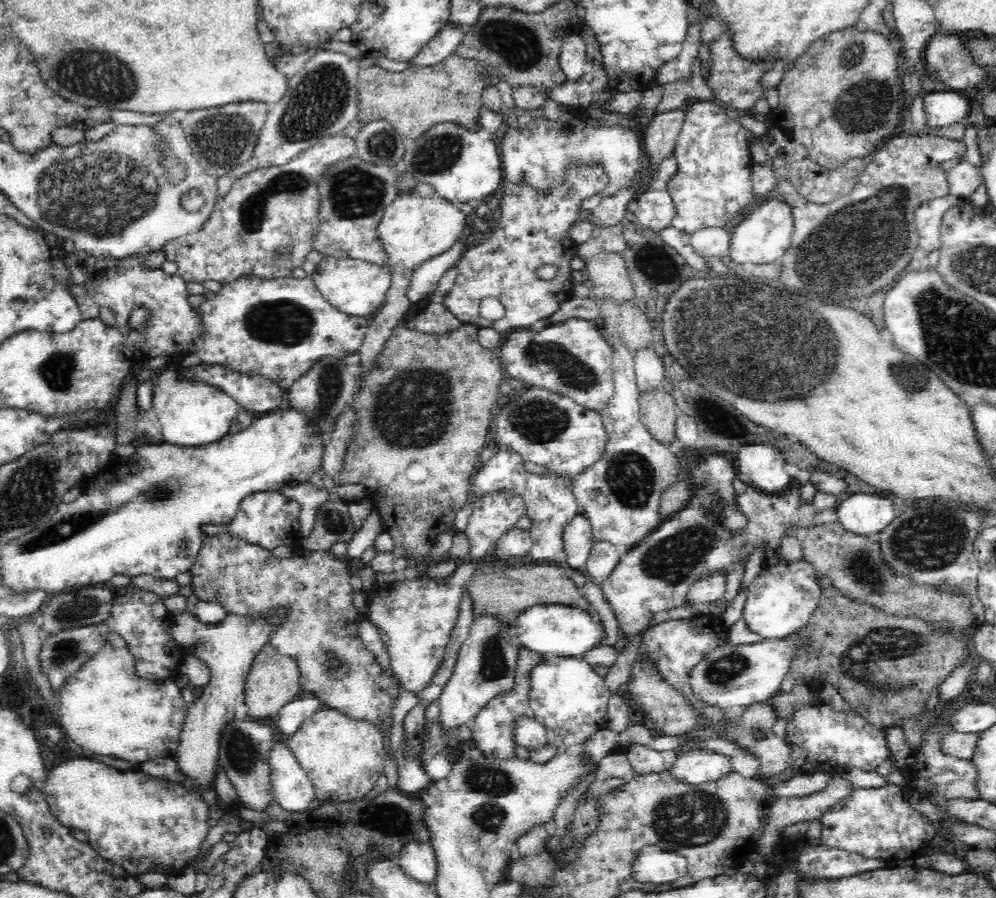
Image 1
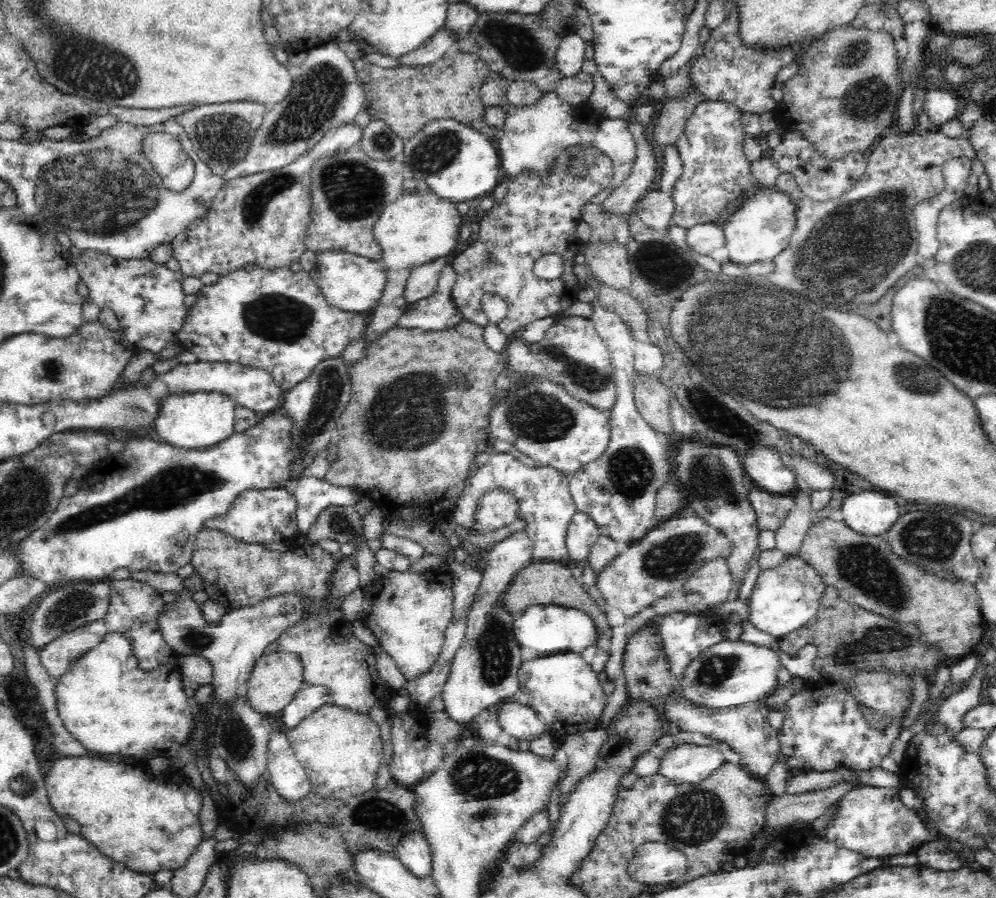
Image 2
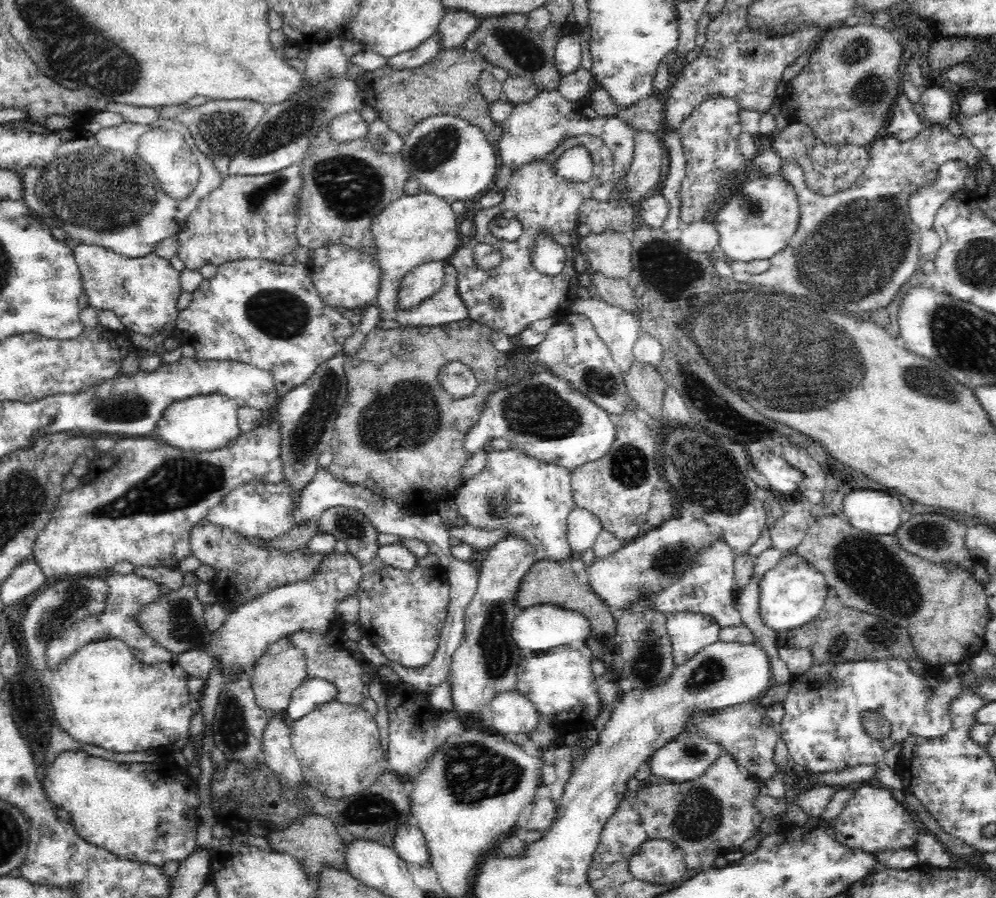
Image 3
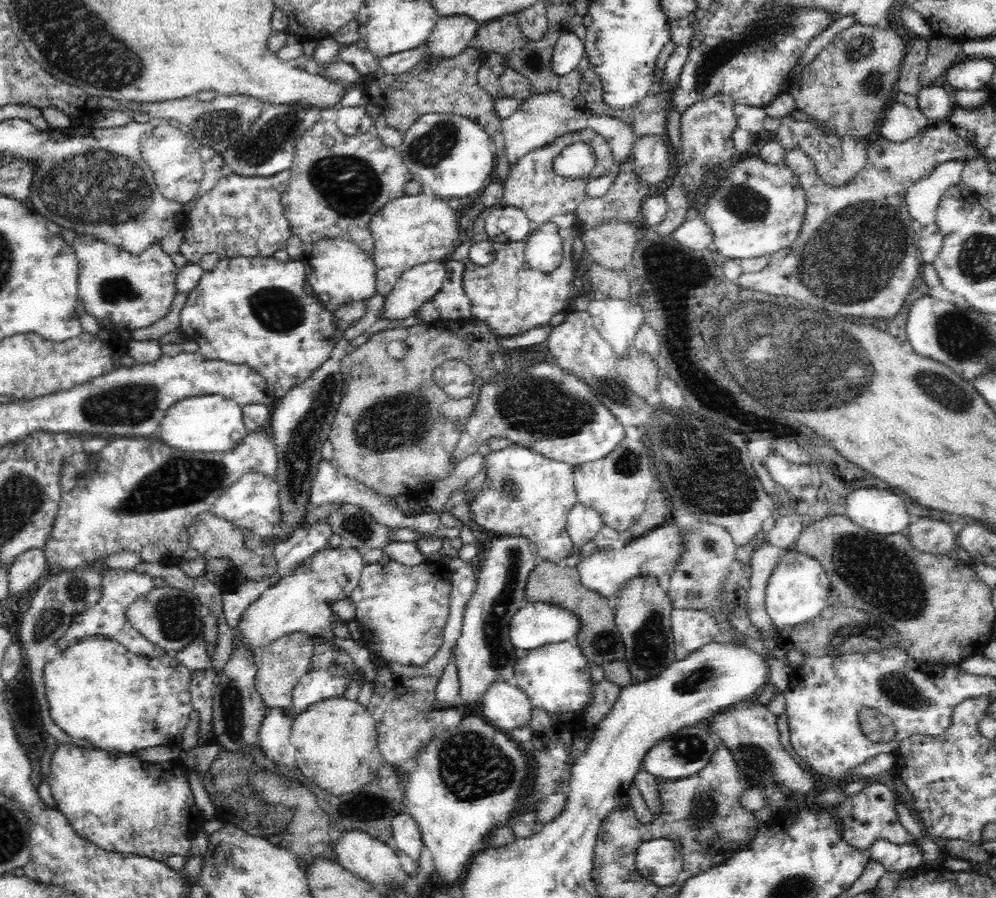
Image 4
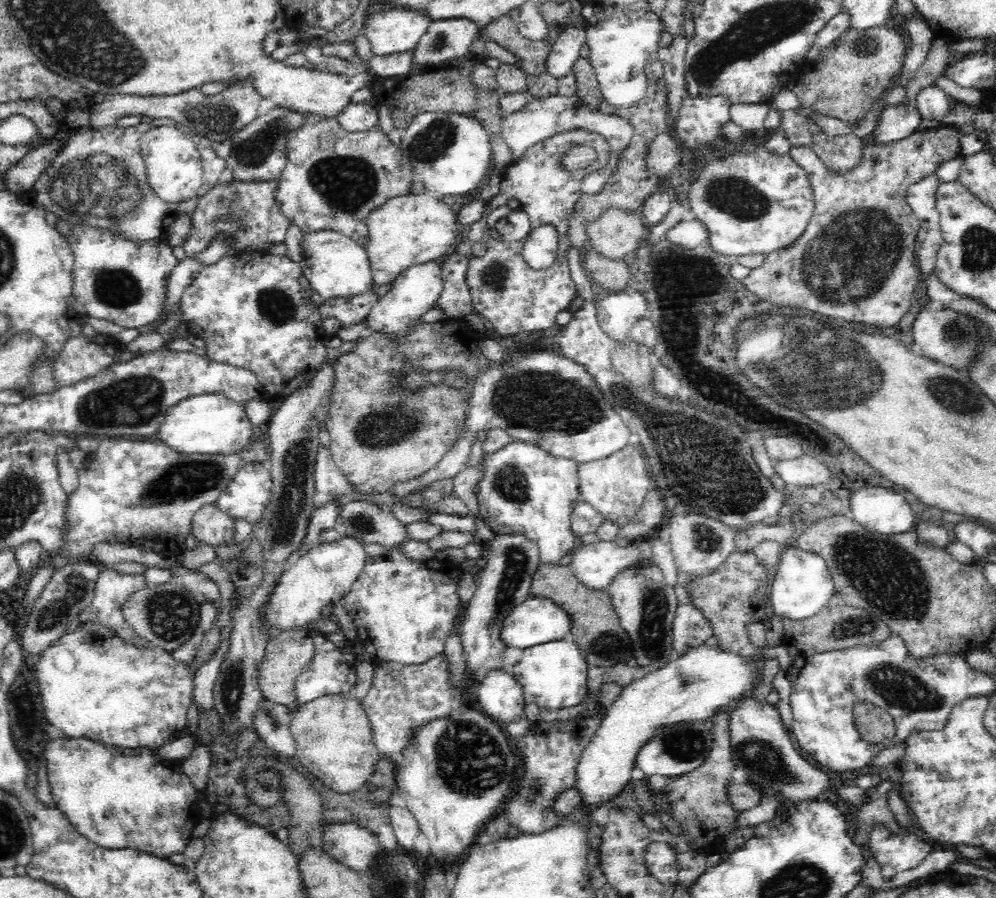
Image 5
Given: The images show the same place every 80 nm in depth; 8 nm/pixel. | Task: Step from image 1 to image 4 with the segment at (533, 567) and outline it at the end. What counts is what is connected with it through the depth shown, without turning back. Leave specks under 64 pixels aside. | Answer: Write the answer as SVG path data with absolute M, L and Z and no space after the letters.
M539 561L535 566L535 569L528 575L527 588L525 590L526 603L528 602L548 602L555 603L558 606L568 609L574 613L582 626L582 632L576 634L575 643L580 646L582 652L590 660L592 664L604 665L607 662L622 661L625 653L625 646L623 638L617 631L615 625L615 607L609 599L604 595L598 594L593 590L586 588L579 577L575 574L575 570L572 567L568 567L565 564L553 563L550 561Z

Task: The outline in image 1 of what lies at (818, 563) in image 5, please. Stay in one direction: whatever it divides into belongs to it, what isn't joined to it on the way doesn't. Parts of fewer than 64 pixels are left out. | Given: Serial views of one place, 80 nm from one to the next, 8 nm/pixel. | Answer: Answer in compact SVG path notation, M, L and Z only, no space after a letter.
M796 559L794 561L781 560L776 566L763 566L760 573L747 587L747 598L743 608L741 623L745 623L747 630L756 632L765 639L779 639L804 628L811 619L818 606L823 587L816 578L816 569L808 561Z

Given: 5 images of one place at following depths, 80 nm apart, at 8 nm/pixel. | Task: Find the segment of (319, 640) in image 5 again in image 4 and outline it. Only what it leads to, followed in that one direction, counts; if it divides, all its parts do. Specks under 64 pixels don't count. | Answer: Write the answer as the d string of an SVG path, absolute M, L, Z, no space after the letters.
M341 666L306 672L300 677L293 690L291 704L293 714L300 714L314 702L334 696L343 696L346 685L347 672Z

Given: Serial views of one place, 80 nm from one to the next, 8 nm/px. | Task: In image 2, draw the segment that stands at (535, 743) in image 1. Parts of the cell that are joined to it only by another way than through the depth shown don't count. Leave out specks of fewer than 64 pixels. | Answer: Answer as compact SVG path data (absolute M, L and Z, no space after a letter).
M512 696L498 701L498 714L502 732L518 740L530 743L547 730L545 722L532 707Z

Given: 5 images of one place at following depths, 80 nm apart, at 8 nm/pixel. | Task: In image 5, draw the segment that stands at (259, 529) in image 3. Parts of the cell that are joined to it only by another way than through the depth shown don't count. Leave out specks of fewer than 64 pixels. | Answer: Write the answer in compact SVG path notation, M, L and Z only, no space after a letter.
M257 462L245 464L229 480L214 502L232 518L243 518L251 523L260 519L265 504L269 502L272 477L269 467Z

